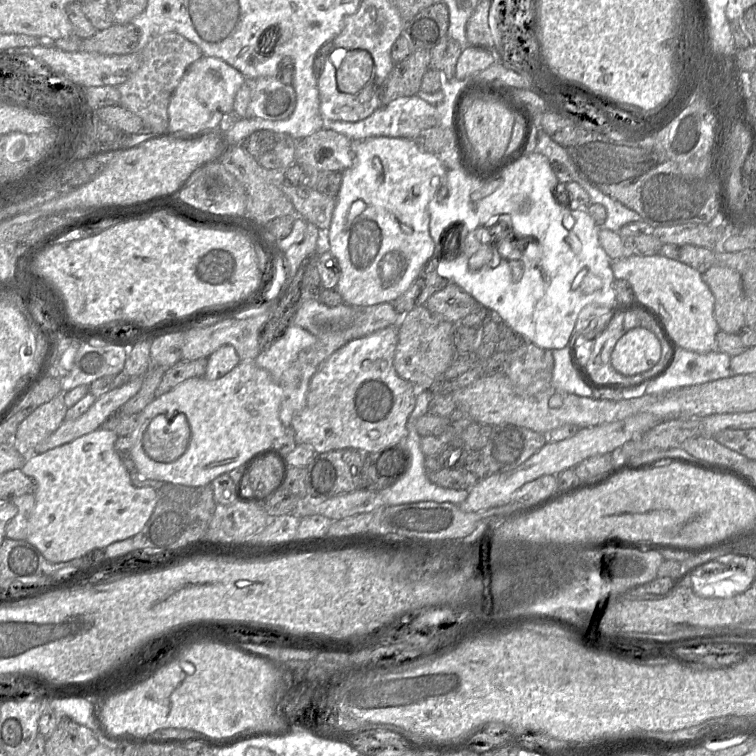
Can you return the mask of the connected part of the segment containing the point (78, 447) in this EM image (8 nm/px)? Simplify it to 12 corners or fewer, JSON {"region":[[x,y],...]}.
{"region":[[99,428],[21,470],[53,564],[138,534],[158,501]]}

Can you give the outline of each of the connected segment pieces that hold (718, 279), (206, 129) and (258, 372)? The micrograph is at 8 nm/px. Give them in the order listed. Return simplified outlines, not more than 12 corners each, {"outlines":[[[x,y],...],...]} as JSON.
{"outlines":[[[713,265],[702,279],[719,329],[739,334],[747,311],[741,275]],[[203,56],[173,92],[168,131],[221,133],[247,78]],[[254,361],[156,397],[137,472],[201,487],[284,432]]]}

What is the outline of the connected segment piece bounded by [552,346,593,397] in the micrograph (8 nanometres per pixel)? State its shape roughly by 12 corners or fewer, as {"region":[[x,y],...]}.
{"region":[[575,349],[552,350],[552,386],[593,397],[575,368]]}

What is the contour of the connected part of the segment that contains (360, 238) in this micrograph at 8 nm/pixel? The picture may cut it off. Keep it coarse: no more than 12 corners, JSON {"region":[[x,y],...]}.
{"region":[[412,139],[352,140],[328,230],[353,307],[435,257],[447,167]]}

